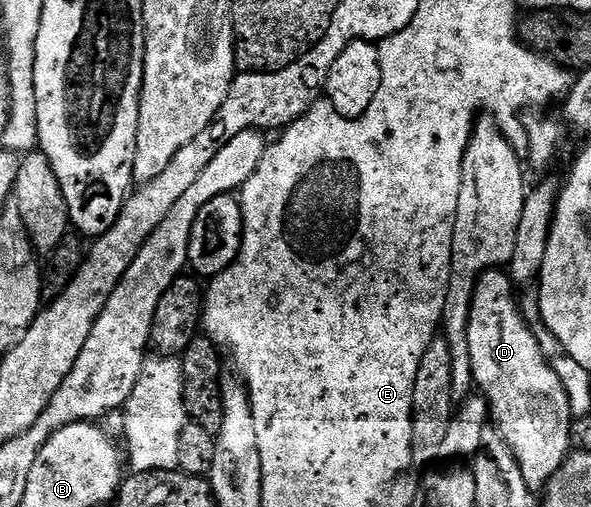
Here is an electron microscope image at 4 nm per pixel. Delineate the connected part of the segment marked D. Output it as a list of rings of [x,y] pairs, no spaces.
[[[494,270],[485,273],[477,282],[477,289],[473,292],[473,309],[469,315],[469,349],[471,350],[471,370],[473,371],[474,385],[479,389],[480,395],[484,396],[489,402],[489,415],[492,423],[495,425],[501,436],[507,442],[507,446],[511,446],[511,450],[515,454],[515,458],[519,462],[519,470],[523,470],[523,478],[527,478],[527,482],[531,486],[538,486],[537,484],[544,485],[550,476],[556,474],[559,466],[563,466],[563,462],[569,456],[573,448],[573,412],[572,404],[569,403],[568,392],[564,388],[563,382],[560,380],[559,375],[550,364],[550,359],[545,357],[543,350],[540,349],[541,340],[539,336],[529,329],[529,324],[520,316],[521,308],[517,305],[517,300],[513,297],[515,285],[509,278],[508,271]]]

